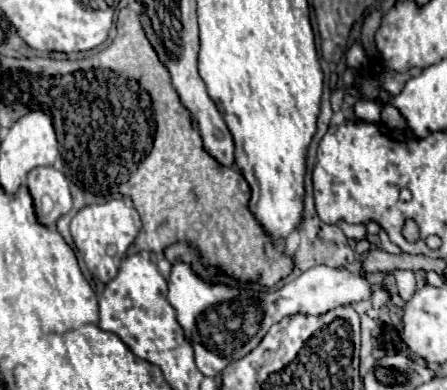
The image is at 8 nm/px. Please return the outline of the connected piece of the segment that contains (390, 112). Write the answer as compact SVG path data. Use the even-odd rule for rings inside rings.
M384 106L382 108L382 122L388 128L394 128L394 130L404 130L406 128L406 120L402 118L402 114L394 106Z

